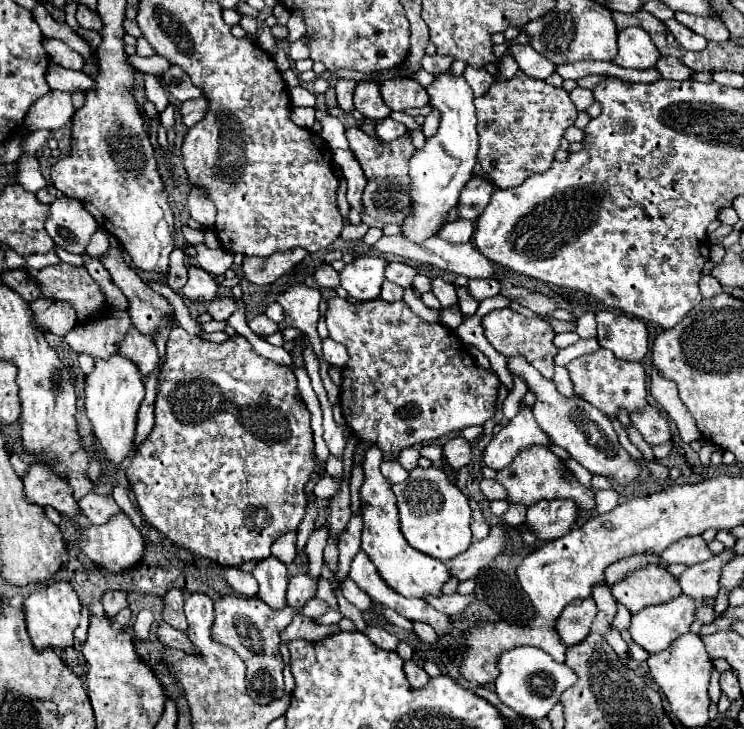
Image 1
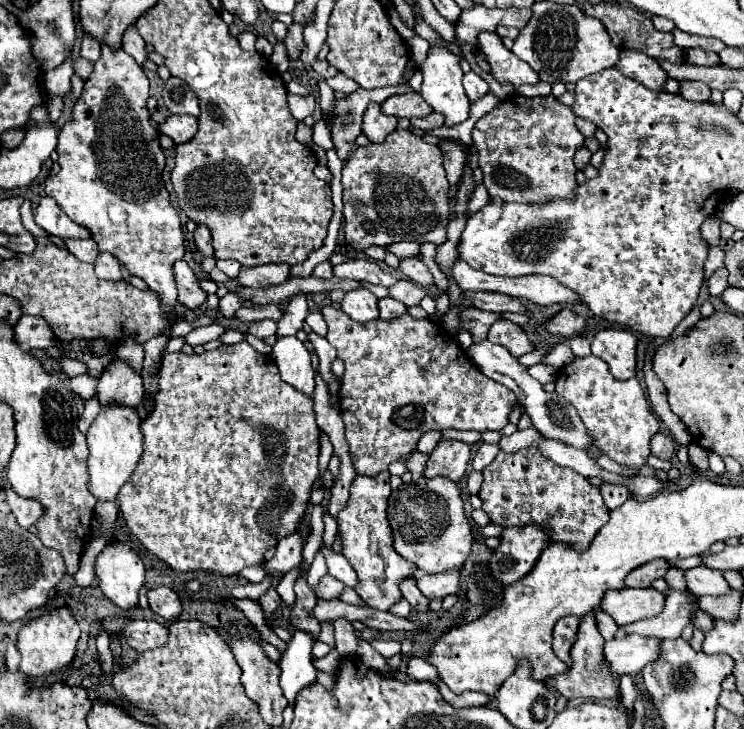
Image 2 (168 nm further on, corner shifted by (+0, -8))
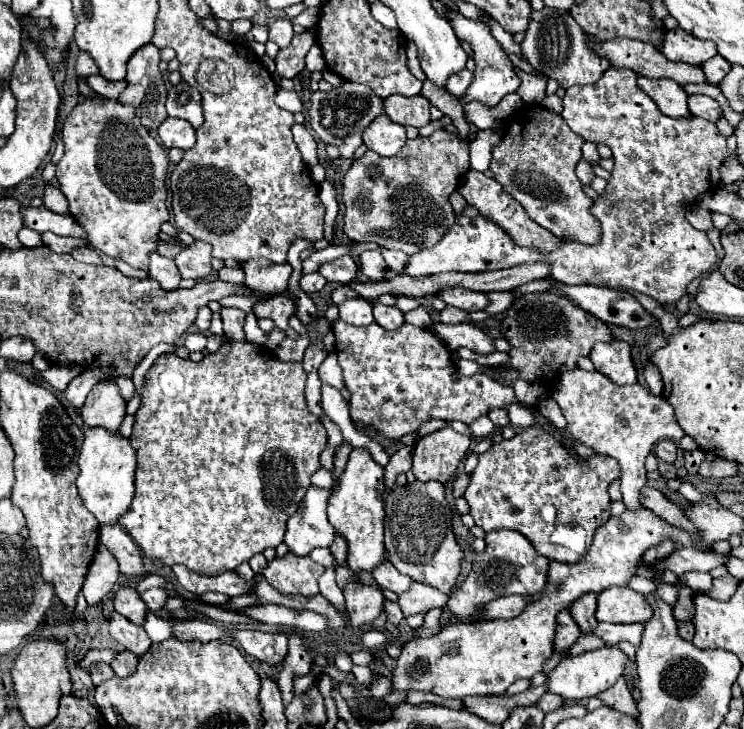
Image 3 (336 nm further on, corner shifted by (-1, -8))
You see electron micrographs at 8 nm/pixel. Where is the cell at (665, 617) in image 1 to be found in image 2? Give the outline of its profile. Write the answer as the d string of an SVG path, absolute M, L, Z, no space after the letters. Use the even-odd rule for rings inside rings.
M625 636L623 640L609 640L603 648L603 658L615 678L637 674L647 662L657 660L657 638Z

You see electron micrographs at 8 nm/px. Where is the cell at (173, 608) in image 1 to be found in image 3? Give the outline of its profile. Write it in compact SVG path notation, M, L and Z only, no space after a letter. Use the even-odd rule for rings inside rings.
M150 588L150 590L142 592L140 596L142 596L142 600L148 604L148 608L152 612L158 612L158 610L166 608L166 600L168 598L166 598L166 592L162 588Z

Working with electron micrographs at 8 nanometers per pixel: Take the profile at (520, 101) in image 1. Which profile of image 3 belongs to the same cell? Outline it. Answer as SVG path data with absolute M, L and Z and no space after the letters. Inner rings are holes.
M542 106L530 108L512 120L516 128L502 128L502 138L492 146L490 170L496 182L522 204L526 214L558 238L574 238L584 244L598 242L598 220L588 212L592 200L582 192L574 168L582 158L582 136L570 130L560 114Z

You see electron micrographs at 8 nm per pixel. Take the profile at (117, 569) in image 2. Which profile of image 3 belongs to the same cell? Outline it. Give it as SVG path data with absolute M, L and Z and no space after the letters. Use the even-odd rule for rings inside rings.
M122 586L114 594L114 608L118 614L126 616L134 624L144 624L144 616L148 610L144 600L140 598L140 594L136 590L132 590L130 586Z

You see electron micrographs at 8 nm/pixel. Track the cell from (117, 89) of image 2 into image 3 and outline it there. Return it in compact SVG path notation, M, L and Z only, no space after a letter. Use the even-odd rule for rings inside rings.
M102 96L76 104L64 120L64 156L56 178L68 200L70 216L86 230L90 244L134 268L148 270L150 254L158 252L162 224L170 220L166 208L166 150L142 128L130 104Z

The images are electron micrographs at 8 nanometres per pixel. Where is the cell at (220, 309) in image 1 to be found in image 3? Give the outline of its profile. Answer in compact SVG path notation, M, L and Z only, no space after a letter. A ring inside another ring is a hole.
M276 294L270 300L258 302L252 308L252 314L256 314L256 318L270 318L276 322L276 326L280 330L284 330L288 334L288 318L294 312L294 304L286 294Z

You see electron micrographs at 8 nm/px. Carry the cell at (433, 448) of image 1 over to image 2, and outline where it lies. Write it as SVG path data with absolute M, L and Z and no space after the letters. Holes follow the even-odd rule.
M415 450L415 452L409 454L409 458L405 460L405 464L407 464L407 472L413 474L413 480L421 478L421 474L425 470L425 454L421 454L419 450Z

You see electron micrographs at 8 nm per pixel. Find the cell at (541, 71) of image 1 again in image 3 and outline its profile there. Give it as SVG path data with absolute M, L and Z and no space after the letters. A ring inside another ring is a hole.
M450 6L446 8L444 16L446 16L446 20L450 22L450 26L454 28L458 40L468 42L470 48L472 48L472 52L474 52L474 56L472 56L474 62L476 62L474 80L472 80L472 84L470 84L470 88L468 88L466 98L462 100L462 104L472 102L472 100L480 100L480 102L484 102L484 104L488 104L488 106L494 106L494 104L498 104L506 94L516 92L522 80L520 80L520 76L518 76L514 64L510 62L508 52L506 52L506 50L498 44L498 40L490 34L490 28L488 28L486 24L478 22L478 20L470 20L470 18L462 16L458 10L454 10L454 8L450 8Z

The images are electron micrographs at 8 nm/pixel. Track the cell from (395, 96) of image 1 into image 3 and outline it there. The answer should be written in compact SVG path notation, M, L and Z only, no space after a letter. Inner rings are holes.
M400 94L388 96L384 100L384 112L388 114L392 122L398 122L404 126L410 124L410 126L420 128L430 122L430 102L422 94L416 94L410 98L400 96Z

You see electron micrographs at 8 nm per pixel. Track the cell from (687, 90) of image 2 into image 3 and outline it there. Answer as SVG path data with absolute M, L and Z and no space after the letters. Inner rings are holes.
M692 94L692 96L688 96L688 108L690 108L690 112L694 116L706 118L710 122L716 122L722 116L720 104L716 100L712 100L710 96L704 96L704 94Z

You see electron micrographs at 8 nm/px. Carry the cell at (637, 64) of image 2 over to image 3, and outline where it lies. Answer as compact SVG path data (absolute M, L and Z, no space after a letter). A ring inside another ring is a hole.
M638 76L638 86L658 104L658 108L672 118L688 118L688 106L686 106L686 98L688 94L684 92L684 88L680 84L676 84L674 80L650 80L646 76Z

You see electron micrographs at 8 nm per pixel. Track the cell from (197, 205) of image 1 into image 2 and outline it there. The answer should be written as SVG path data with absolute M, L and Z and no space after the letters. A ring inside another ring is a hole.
M197 226L193 232L193 242L195 242L195 252L199 256L213 256L213 246L211 246L211 234L205 226Z

